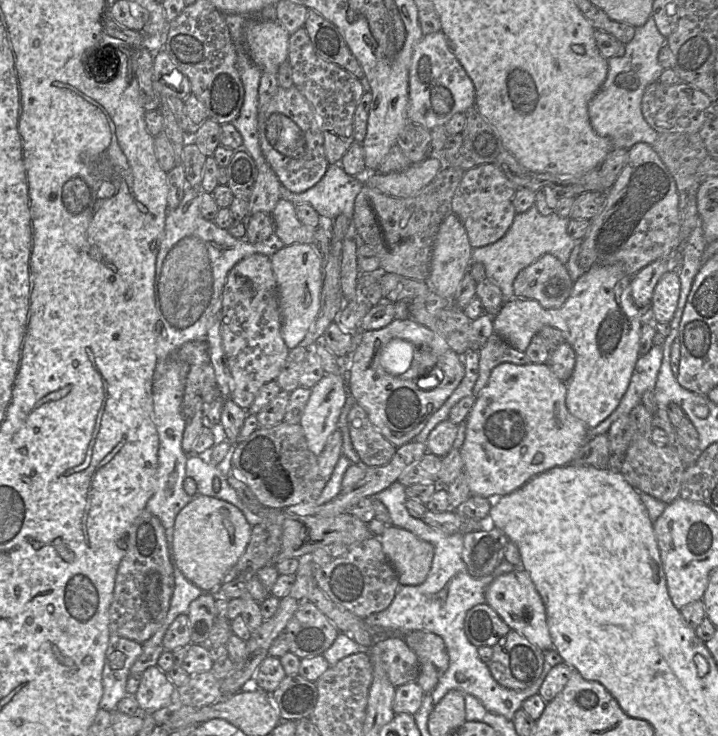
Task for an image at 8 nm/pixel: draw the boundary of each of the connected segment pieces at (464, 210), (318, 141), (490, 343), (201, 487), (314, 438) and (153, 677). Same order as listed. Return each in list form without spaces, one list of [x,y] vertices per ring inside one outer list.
[[[483,164],[465,171],[452,198],[450,209],[463,223],[472,248],[492,244],[502,238],[513,223],[517,187],[494,164]]]
[[[278,85],[265,111],[258,112],[257,123],[262,155],[286,189],[302,193],[321,180],[329,165],[323,134],[310,103],[294,85],[288,89]]]
[[[495,333],[480,349],[479,356],[479,377],[472,392],[475,397],[486,386],[491,371],[499,364],[514,363],[516,365],[528,365],[532,363],[525,352],[513,348]]]
[[[188,454],[186,462],[186,476],[194,479],[197,493],[216,497],[233,504],[245,516],[253,527],[261,524],[263,519],[245,506],[235,489],[227,480],[227,473],[231,470],[230,456],[225,456],[218,465],[209,463],[207,456]]]
[[[325,374],[311,388],[300,425],[308,448],[315,456],[321,454],[329,436],[337,429],[347,394],[349,392],[343,375]]]
[[[153,666],[141,674],[140,685],[134,697],[141,713],[153,714],[172,705],[175,689],[167,674],[158,666]]]

